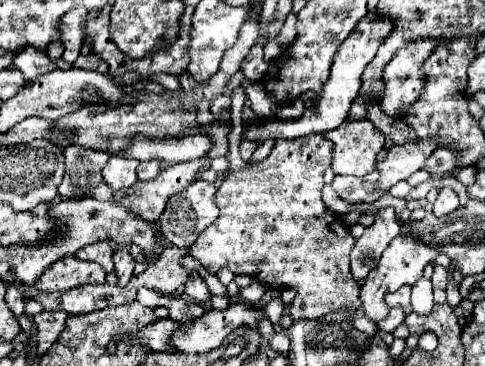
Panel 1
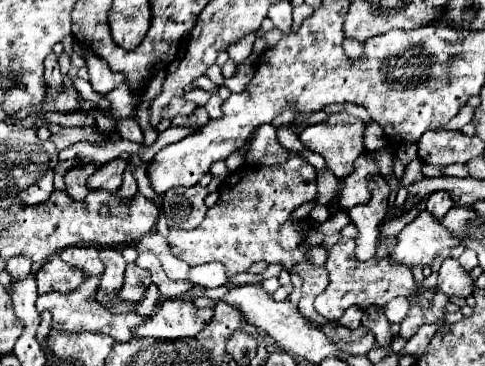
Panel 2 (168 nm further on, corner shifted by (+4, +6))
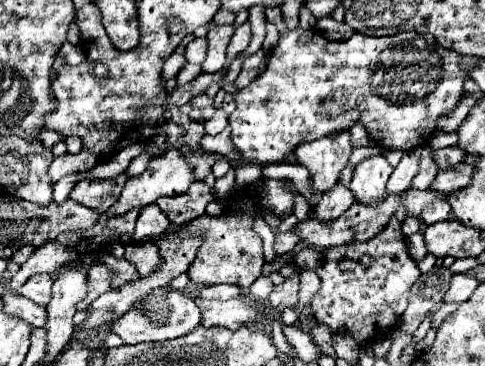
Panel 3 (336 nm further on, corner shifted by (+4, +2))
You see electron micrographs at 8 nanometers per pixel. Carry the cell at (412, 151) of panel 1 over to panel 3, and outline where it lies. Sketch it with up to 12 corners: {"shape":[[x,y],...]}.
{"shape":[[342,183],[312,207],[312,219],[332,221],[354,203]]}

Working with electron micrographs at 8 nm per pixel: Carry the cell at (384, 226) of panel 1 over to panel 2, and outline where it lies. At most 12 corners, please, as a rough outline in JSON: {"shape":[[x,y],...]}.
{"shape":[[374,183],[372,199],[348,211],[358,229],[358,261],[376,253],[380,225],[388,215],[390,187]]}

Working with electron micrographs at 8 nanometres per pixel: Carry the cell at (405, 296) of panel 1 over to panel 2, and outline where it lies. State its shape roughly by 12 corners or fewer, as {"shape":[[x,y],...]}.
{"shape":[[354,239],[328,251],[330,285],[314,307],[330,321],[350,305],[412,297],[412,271],[354,261]]}

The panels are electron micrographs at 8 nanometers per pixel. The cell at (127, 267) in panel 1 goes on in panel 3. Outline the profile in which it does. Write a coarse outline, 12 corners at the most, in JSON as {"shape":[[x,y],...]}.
{"shape":[[106,265],[88,269],[88,295],[78,303],[84,311],[110,291],[112,273]]}

